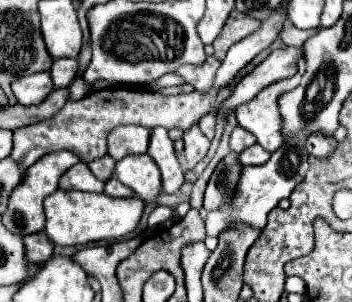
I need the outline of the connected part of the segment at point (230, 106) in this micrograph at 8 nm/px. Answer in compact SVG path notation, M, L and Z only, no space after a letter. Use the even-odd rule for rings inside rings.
M278 48L278 50L272 50L270 56L258 64L248 76L244 76L234 94L222 104L222 108L218 110L218 118L220 116L228 116L230 110L234 110L238 104L244 104L244 102L250 102L262 88L274 84L274 82L280 82L280 80L286 80L286 78L292 78L296 72L298 72L298 60L302 56L302 48Z

